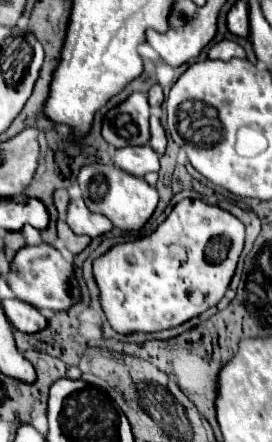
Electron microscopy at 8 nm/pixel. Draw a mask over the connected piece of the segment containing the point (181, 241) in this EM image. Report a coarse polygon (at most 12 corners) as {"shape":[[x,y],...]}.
{"shape":[[184,198],[94,260],[118,334],[218,304],[244,224]]}

